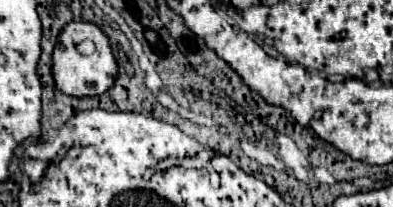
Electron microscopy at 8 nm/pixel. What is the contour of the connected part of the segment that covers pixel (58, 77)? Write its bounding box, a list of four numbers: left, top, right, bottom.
[52,21,118,97]

